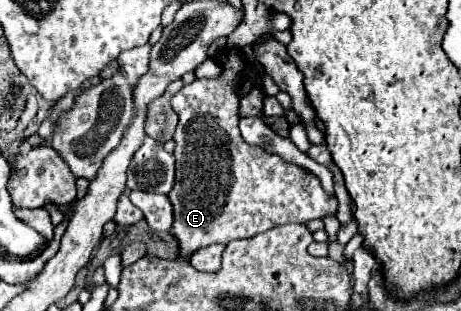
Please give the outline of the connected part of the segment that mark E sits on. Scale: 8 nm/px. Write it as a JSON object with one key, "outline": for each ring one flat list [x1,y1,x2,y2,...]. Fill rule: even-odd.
{"outline":[[237,49,223,51,217,61,223,67,221,77,217,79,195,79,191,85,185,85,173,99,171,107,179,115,179,125,173,141,177,143,175,155,175,187,171,189,173,205,173,227,171,235,177,239,179,257,195,253,201,247,223,243,227,245,233,239,249,239,267,229,285,225,285,223,307,223,311,219,325,219,327,215,337,215,337,197,323,191,315,175,305,173,305,169,283,161,279,155,265,151,259,145,249,145,243,141,239,131,239,97,233,93,235,85,243,79,245,61]]}

